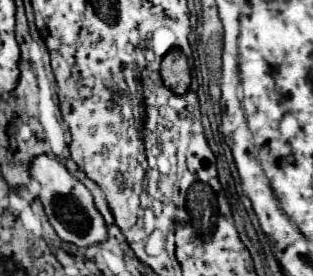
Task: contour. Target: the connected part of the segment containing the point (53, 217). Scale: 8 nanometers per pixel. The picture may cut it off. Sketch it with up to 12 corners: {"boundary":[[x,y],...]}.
{"boundary":[[55,156],[31,178],[57,236],[75,246],[107,238],[91,192]]}

